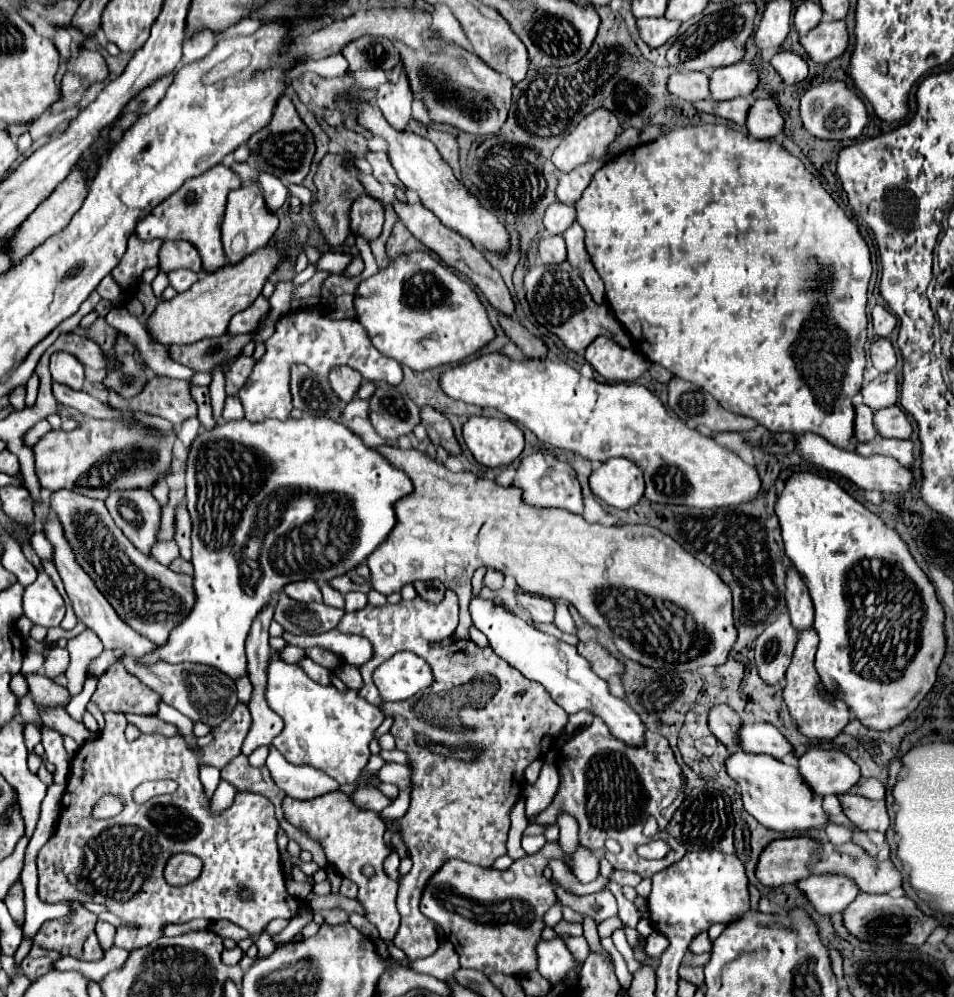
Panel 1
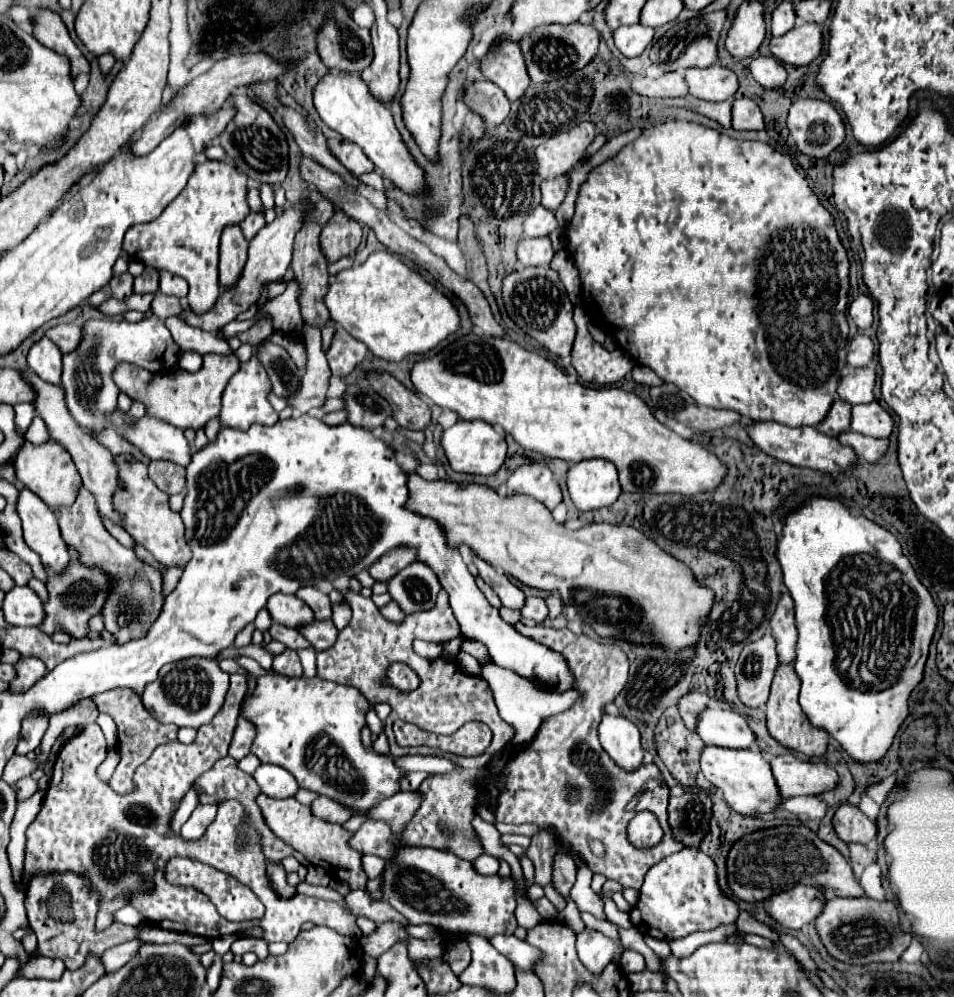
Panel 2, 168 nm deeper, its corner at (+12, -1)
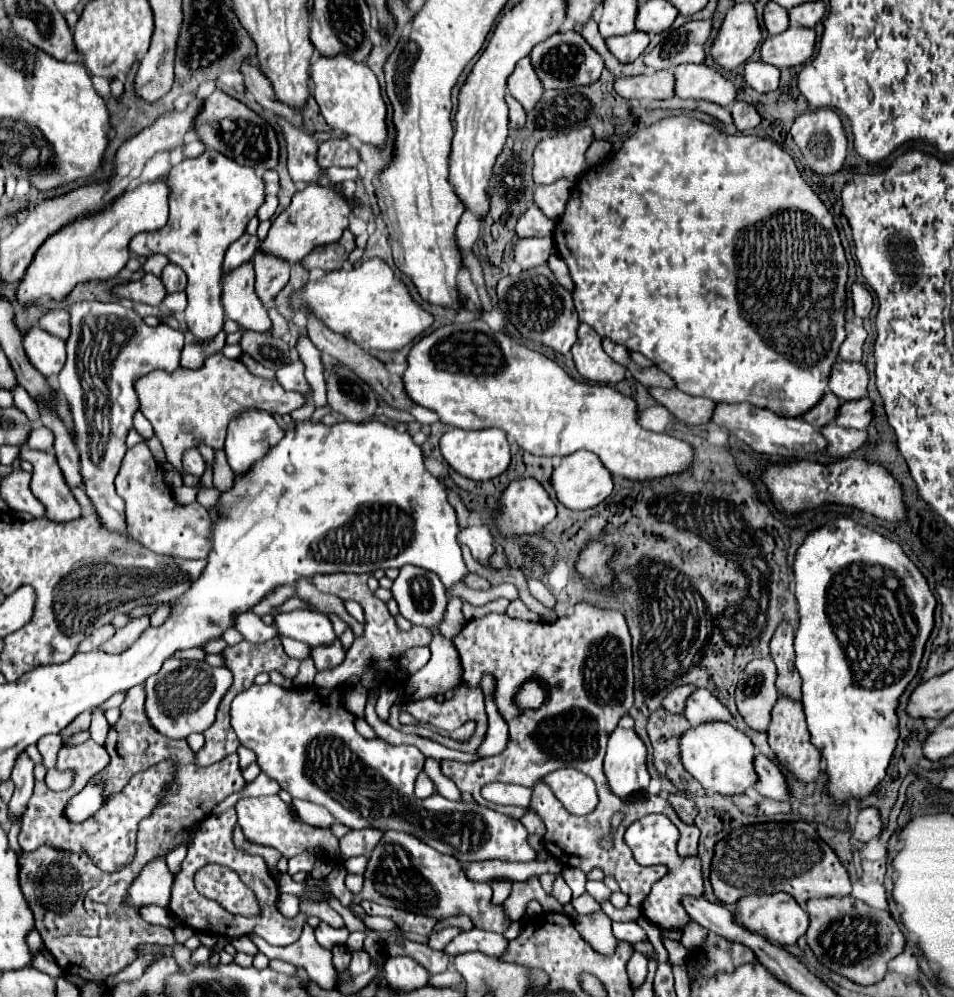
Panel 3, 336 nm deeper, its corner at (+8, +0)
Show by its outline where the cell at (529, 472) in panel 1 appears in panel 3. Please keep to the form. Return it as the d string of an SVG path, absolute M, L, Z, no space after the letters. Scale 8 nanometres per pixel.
M526 477L526 479L518 479L512 481L504 495L502 495L502 507L504 507L504 515L498 517L498 527L504 535L532 535L538 527L548 525L554 517L556 517L556 505L550 499L550 495L546 493L546 489L534 479L534 477Z

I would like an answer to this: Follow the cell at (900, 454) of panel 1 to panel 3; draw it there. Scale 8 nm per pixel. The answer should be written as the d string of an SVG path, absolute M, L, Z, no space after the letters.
M834 423L820 429L820 433L828 439L826 455L830 455L830 457L848 457L850 453L858 451L868 441L866 431L846 429L846 427L838 427Z

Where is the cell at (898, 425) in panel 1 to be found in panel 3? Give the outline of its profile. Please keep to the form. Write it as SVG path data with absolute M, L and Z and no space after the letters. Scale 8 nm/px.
M868 397L858 399L858 401L846 401L840 405L836 423L840 427L852 427L852 429L868 429L872 423L874 413L872 413L872 401Z

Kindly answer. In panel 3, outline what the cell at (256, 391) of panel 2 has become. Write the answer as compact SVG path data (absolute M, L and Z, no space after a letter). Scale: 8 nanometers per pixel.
M248 409L248 413L242 413L240 417L236 417L236 421L232 421L232 425L228 425L228 437L224 443L232 471L234 473L248 471L254 461L264 457L264 453L268 451L270 445L280 441L282 435L284 435L284 431L274 421L274 417L270 413L260 413L260 409Z

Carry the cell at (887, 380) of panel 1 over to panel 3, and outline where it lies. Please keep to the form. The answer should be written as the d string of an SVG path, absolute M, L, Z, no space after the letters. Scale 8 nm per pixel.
M840 361L832 367L830 391L840 401L854 401L868 397L868 367L864 363L846 363Z

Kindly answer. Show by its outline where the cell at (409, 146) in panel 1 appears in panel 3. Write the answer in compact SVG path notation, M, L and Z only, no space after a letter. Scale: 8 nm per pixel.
M346 55L320 57L310 67L314 81L314 99L320 105L320 113L332 129L342 129L346 135L358 137L362 143L382 147L388 139L386 103L382 99L380 83L372 69L364 63L356 63Z

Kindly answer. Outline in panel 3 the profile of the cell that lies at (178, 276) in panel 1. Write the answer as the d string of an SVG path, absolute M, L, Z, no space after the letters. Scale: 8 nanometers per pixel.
M168 263L168 265L164 267L160 279L162 279L162 283L166 285L166 291L168 291L168 293L184 291L184 287L186 287L186 273L184 273L180 267L176 267L174 263Z

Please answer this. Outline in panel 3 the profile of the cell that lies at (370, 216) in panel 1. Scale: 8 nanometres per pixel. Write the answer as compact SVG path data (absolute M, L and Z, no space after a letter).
M346 229L340 237L340 241L334 241L332 245L320 245L316 247L308 257L304 257L302 265L306 269L328 269L328 271L334 271L334 269L340 269L346 261L348 261L348 255L354 251L356 247L356 237Z

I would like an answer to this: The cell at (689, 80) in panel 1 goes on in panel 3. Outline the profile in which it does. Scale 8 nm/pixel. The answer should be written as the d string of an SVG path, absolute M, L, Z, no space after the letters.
M654 71L636 77L620 77L614 89L624 99L670 99L676 95L676 77L670 71Z

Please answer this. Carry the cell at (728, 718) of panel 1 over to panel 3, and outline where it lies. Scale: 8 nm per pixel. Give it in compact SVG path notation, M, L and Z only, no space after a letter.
M682 685L682 687L676 687L674 691L670 691L664 699L664 709L668 709L670 713L684 713L684 705L688 701L688 697L696 691L698 687L696 685Z

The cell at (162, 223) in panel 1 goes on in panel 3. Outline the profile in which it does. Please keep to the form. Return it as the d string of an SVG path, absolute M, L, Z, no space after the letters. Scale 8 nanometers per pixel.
M208 149L200 157L184 159L180 165L172 167L168 183L172 193L170 219L166 227L152 233L138 233L130 241L130 251L138 257L160 253L184 269L188 275L188 307L184 311L184 319L190 333L194 333L198 341L206 341L224 325L224 307L220 303L220 265L224 263L224 253L228 245L246 231L248 221L264 203L264 181L256 177L252 167L238 165L222 153Z

